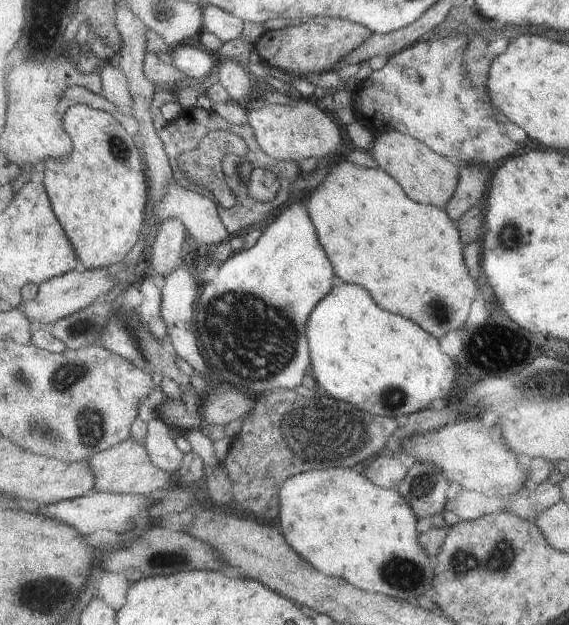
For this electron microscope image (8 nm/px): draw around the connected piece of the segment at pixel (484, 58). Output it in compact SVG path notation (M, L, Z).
M469 35L471 37L471 47L465 56L465 68L474 86L484 86L488 94L487 81L489 78L490 66L494 59L488 41L480 36Z

